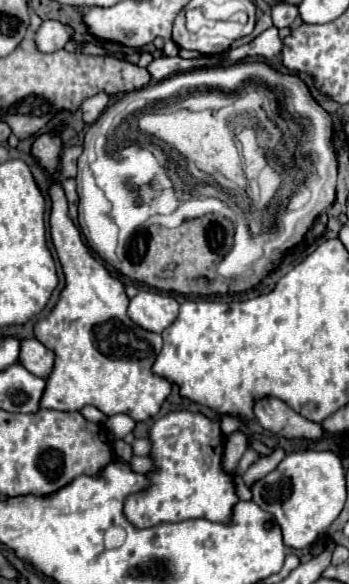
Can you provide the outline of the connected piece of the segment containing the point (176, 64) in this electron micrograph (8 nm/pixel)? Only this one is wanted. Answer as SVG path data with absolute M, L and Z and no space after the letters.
M158 57L154 59L146 69L152 75L154 81L162 81L174 73L182 73L182 71L190 71L194 67L206 67L206 65L216 65L218 57L212 59L182 59L182 57Z

